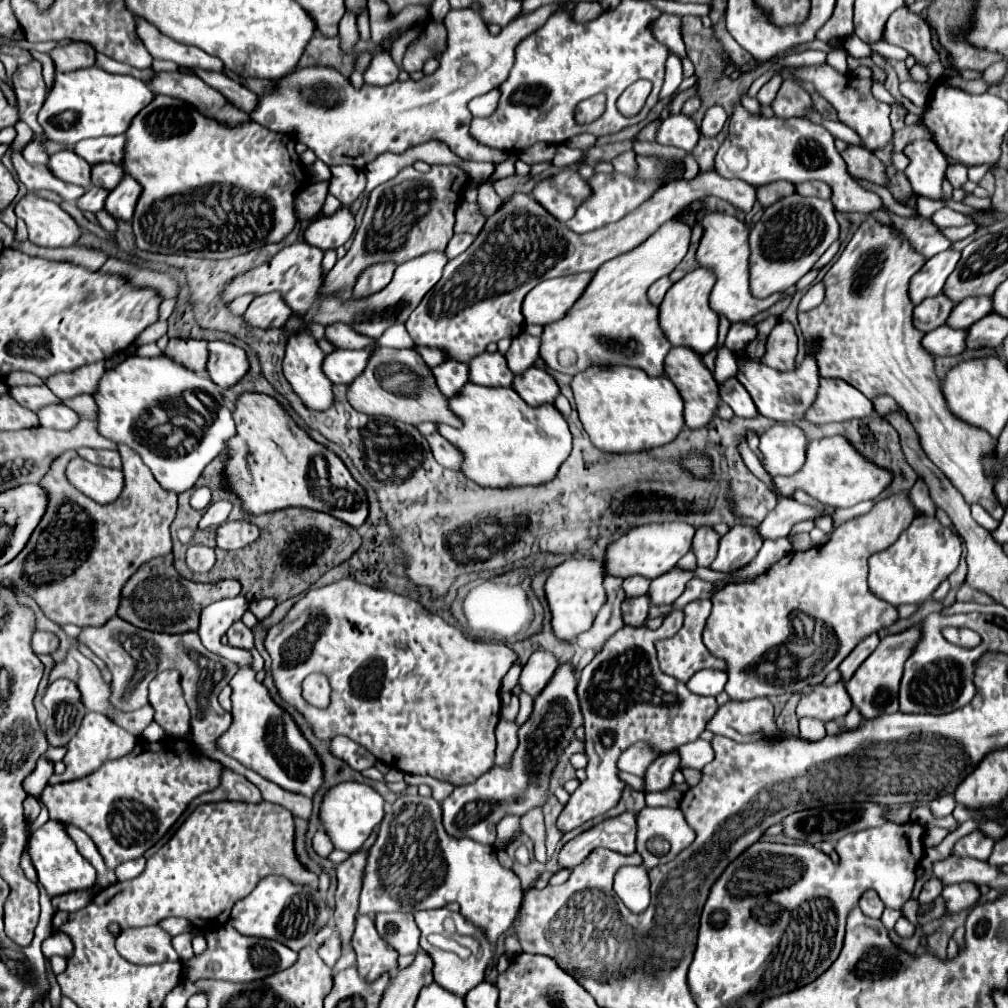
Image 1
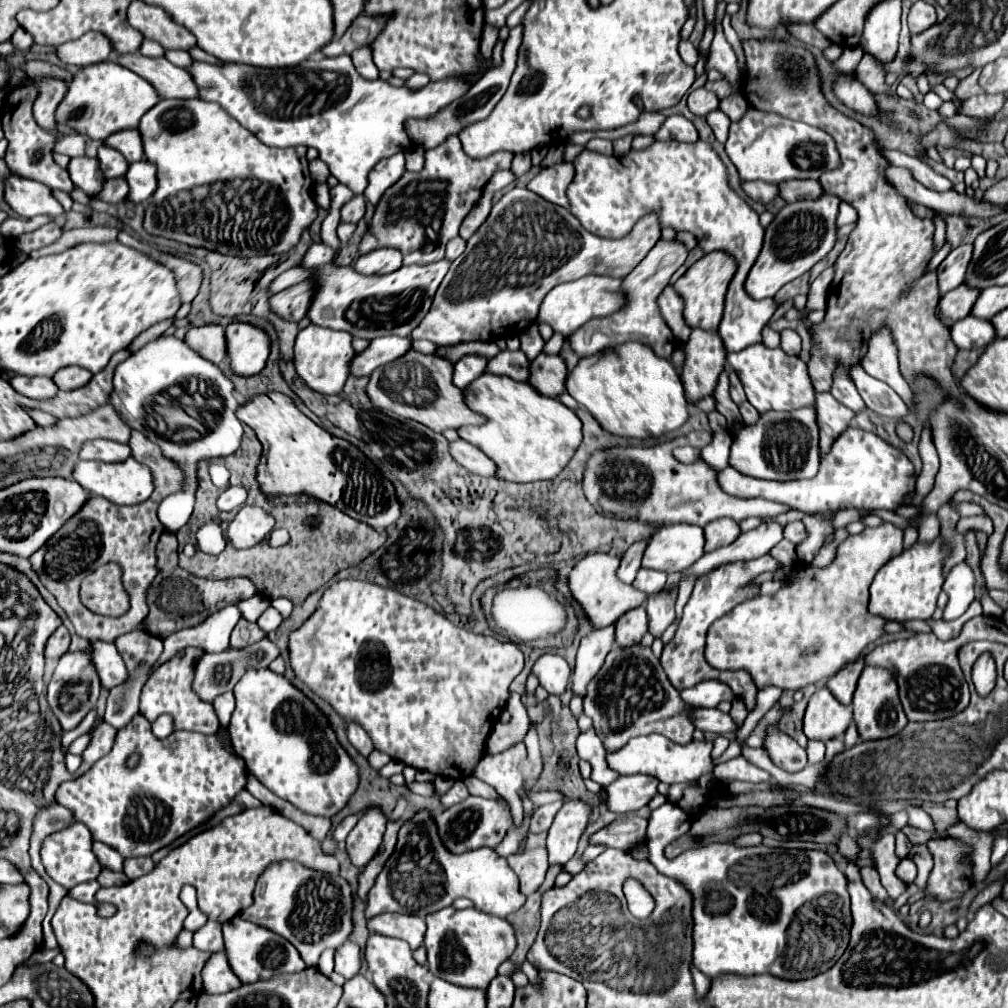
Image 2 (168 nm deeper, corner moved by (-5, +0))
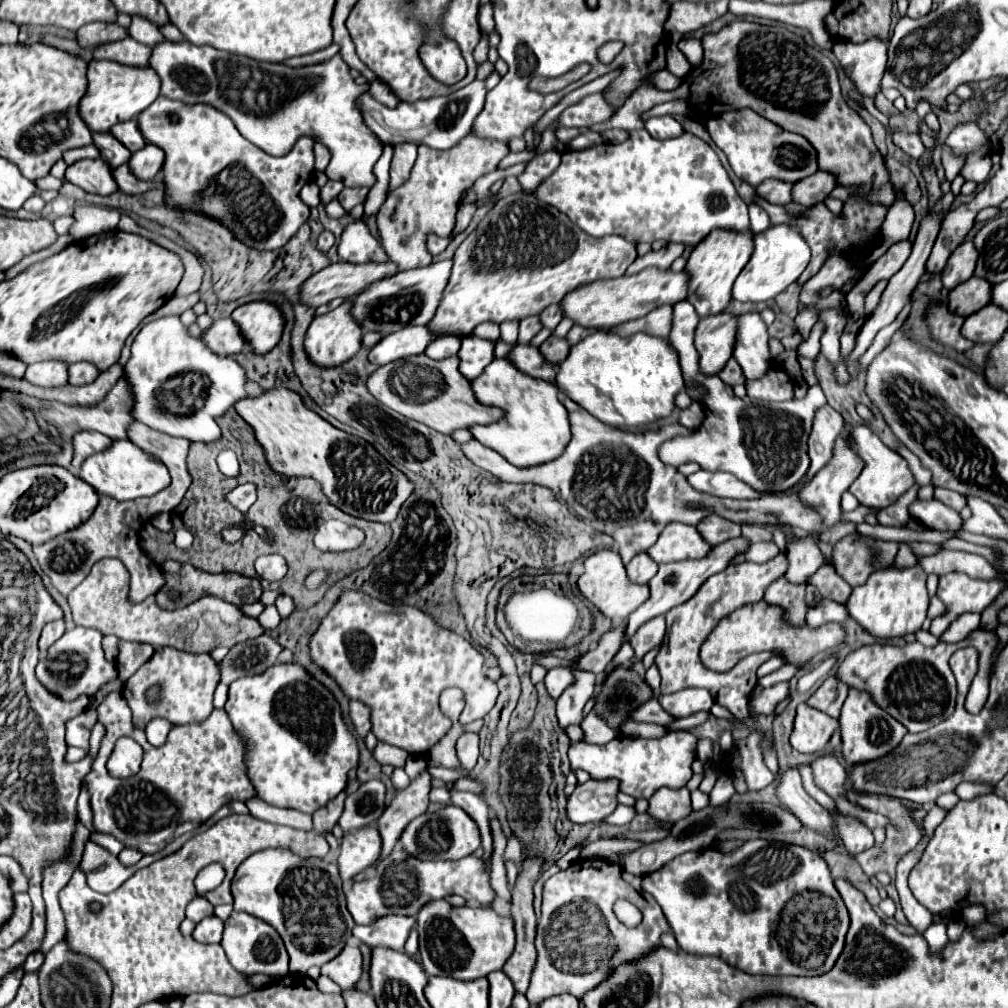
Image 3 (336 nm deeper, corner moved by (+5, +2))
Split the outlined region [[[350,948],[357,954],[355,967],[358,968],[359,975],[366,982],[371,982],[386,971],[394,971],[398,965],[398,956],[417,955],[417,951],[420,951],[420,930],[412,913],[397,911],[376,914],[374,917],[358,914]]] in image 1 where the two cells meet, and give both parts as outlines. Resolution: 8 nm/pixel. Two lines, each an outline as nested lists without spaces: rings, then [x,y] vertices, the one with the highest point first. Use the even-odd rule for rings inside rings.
[[[397,911],[374,915],[374,926],[388,945],[391,945],[398,956],[417,955],[420,951],[420,930],[412,913]]]
[[[358,914],[350,948],[356,952],[355,967],[366,982],[376,980],[386,971],[397,968],[397,951],[381,939],[374,926],[374,917]]]

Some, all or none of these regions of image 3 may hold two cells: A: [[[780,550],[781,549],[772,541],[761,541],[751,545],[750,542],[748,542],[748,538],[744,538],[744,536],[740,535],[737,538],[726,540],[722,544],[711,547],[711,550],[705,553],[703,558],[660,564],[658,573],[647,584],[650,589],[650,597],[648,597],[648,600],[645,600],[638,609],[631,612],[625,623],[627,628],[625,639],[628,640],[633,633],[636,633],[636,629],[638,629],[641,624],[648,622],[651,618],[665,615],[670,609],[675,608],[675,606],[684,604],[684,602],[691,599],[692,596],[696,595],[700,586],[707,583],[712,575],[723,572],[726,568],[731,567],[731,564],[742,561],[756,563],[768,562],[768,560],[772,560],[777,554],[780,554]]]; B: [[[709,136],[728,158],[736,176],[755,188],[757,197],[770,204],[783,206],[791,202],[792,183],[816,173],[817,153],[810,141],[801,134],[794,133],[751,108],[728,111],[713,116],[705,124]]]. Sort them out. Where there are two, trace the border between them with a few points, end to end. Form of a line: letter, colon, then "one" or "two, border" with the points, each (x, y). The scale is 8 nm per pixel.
A: two, border (750, 544), (749, 548), (744, 553), (738, 555), (731, 563)
B: two, border (791, 183), (781, 179), (766, 178), (754, 187)

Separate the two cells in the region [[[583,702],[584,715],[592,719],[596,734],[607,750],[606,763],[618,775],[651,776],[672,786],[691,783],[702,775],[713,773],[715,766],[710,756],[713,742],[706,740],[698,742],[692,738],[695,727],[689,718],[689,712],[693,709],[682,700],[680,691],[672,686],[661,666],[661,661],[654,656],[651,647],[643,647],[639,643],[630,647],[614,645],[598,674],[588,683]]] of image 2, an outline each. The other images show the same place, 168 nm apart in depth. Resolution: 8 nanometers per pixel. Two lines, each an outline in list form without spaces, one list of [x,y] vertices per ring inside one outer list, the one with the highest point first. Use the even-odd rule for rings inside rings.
[[[639,643],[630,647],[614,645],[598,674],[588,683],[583,702],[584,715],[592,719],[607,752],[623,748],[631,738],[654,733],[677,744],[688,744],[693,740],[695,727],[689,718],[693,709],[672,686],[651,647]]]
[[[650,734],[631,738],[627,744],[616,751],[607,752],[606,763],[618,775],[646,775],[657,778],[659,782],[673,784],[691,783],[702,775],[713,773],[715,766],[710,756],[713,742],[692,740],[688,744],[677,744],[662,734]]]

